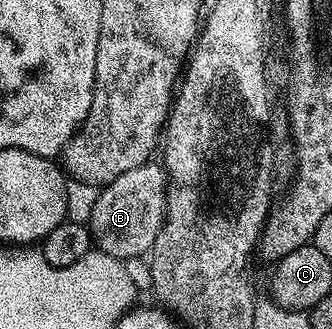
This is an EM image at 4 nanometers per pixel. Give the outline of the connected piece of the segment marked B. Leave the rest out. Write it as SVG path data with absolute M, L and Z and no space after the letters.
M159 164L138 166L129 172L121 172L111 182L106 183L99 190L89 219L89 231L97 249L109 256L124 260L139 258L142 254L144 257L150 251L165 217L165 195L168 185L167 171Z

